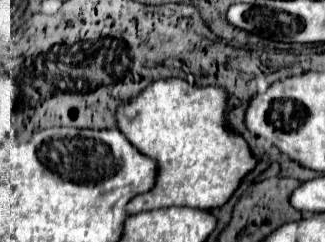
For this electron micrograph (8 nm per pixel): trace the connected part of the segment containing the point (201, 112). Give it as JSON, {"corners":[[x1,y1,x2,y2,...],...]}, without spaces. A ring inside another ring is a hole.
{"corners":[[158,79,144,93,138,93,130,101,120,101,116,109,116,123,124,137,140,151,156,161,158,173,156,183,148,193,138,195,126,205,128,215,140,211,160,209,160,207,196,207,212,209,228,201,228,197,238,187,240,179,254,169,256,159,250,155,250,149,242,137,224,129,226,119,226,93,220,87,196,87,184,79]]}

